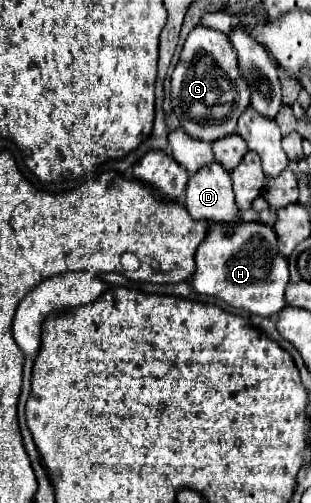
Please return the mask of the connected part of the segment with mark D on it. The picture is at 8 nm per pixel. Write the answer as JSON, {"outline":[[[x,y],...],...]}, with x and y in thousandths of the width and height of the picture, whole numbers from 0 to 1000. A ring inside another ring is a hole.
{"outline":[[[704,322],[646,330],[627,346],[614,346],[595,378],[595,410],[627,437],[723,445],[768,437],[736,342]]]}

